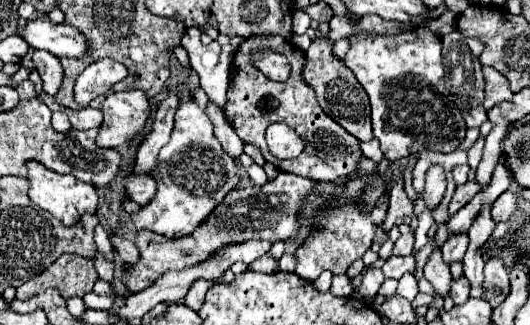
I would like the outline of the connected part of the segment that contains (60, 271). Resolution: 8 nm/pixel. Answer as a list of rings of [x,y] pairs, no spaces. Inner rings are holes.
[[[62,254],[52,266],[48,266],[36,278],[30,278],[20,288],[16,288],[18,300],[28,300],[48,288],[56,288],[64,298],[84,296],[92,292],[94,280],[98,278],[92,260],[76,256],[76,254]]]

